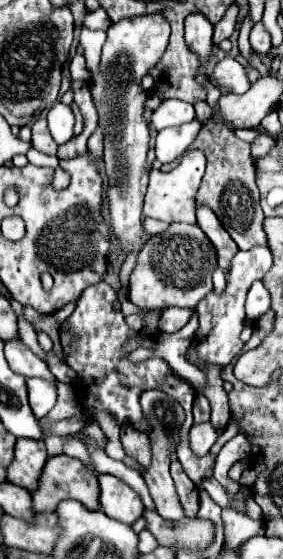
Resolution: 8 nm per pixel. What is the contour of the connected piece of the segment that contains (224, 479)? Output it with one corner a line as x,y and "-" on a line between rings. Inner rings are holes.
236,435
232,437
222,451
216,457
216,467
214,467
214,477
220,481
220,485
230,493
236,495
240,485
234,485
234,481
228,477
228,469
240,459
248,457
251,454
252,446
244,435

